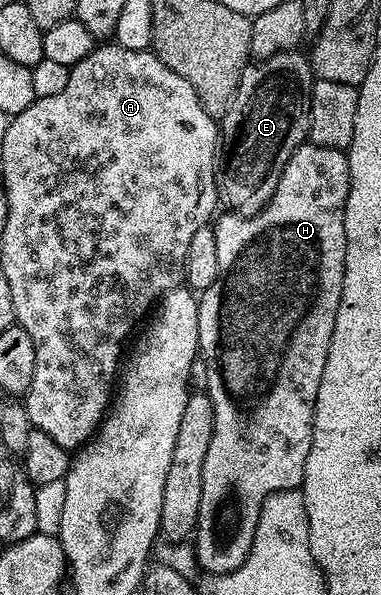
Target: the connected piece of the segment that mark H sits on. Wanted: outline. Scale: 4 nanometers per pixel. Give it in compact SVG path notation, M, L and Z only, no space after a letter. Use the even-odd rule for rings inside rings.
M305 142L296 152L289 158L289 162L285 166L285 170L281 174L281 178L277 182L277 190L273 194L273 198L260 210L252 216L240 216L238 214L223 214L214 221L213 227L215 237L217 238L217 266L219 273L213 282L213 286L202 289L199 296L199 313L197 314L197 330L199 331L199 356L201 364L207 367L207 385L205 391L208 398L213 402L213 439L209 441L209 450L205 453L205 467L201 470L201 510L199 511L199 521L193 533L193 547L195 550L195 563L200 569L204 568L204 573L219 576L222 572L232 572L237 570L237 566L241 566L245 562L245 558L249 554L249 550L253 546L253 538L257 534L257 522L261 518L261 510L263 503L270 498L275 492L286 492L295 490L303 483L303 475L305 474L305 458L309 458L309 446L313 438L313 414L315 413L315 403L317 402L317 386L321 386L321 374L325 374L325 358L329 354L329 342L333 334L333 326L337 318L337 310L341 302L341 290L343 289L343 275L345 274L345 246L347 239L345 238L345 202L349 194L349 162L344 149L330 148L329 146L317 146L316 144Z

